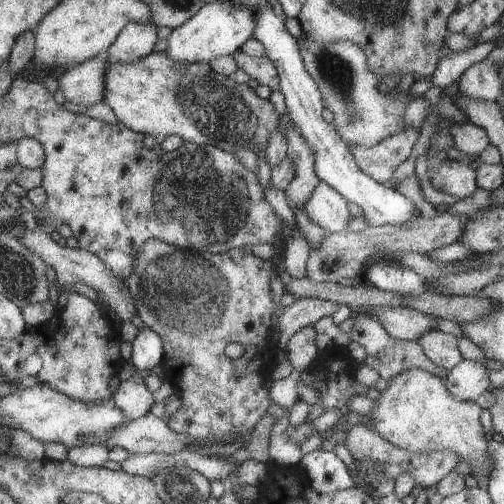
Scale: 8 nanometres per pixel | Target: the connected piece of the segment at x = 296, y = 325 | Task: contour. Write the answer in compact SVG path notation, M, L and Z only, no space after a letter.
M314 297L297 299L293 304L284 307L284 312L276 316L280 334L281 346L286 348L288 340L303 328L313 326L321 318L333 316L338 310L338 303L322 300Z

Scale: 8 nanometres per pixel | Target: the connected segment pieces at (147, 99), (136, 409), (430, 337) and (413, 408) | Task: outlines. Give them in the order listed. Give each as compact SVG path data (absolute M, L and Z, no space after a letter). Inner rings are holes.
M167 51L152 52L136 62L112 62L106 66L104 104L108 105L120 123L135 133L178 135L183 141L195 145L212 145L224 152L251 150L258 154L265 150L270 134L279 124L278 112L268 99L260 99L248 84L236 82L231 76L222 76L205 62L178 61L170 58Z
M136 369L131 377L121 381L112 400L128 420L134 420L149 413L154 404L154 394Z
M432 329L430 332L424 332L420 338L416 338L416 342L422 346L424 354L436 366L444 367L448 371L463 359L458 350L458 339L454 334Z
M420 368L402 370L396 378L392 378L388 382L387 388L380 392L380 397L374 400L372 408L374 410L370 414L362 414L362 417L369 423L369 426L367 425L366 428L378 434L380 438L391 442L392 445L408 449L413 453L452 450L454 454L458 454L460 461L464 460L464 462L472 464L472 468L474 468L473 475L480 474L480 476L488 477L490 472L492 472L494 462L492 462L492 458L488 454L487 431L480 422L480 414L482 412L480 405L475 401L464 401L454 398L446 388L446 380L444 378L434 376L434 374L430 374L430 372Z

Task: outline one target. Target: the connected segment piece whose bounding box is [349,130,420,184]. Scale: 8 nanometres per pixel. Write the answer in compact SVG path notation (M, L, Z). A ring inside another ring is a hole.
M404 130L400 134L384 138L372 148L349 146L349 149L353 152L356 165L364 174L380 184L387 184L394 170L410 158L419 133L420 130Z

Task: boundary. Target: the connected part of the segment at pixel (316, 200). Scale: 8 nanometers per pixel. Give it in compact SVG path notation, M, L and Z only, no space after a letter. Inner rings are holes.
M321 181L309 200L303 205L303 211L308 218L318 224L322 230L329 233L346 231L348 223L354 218L352 210L348 210L350 202L341 194L338 194L334 188L328 186L326 182Z

